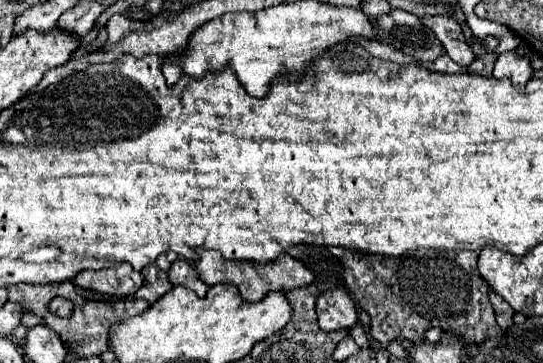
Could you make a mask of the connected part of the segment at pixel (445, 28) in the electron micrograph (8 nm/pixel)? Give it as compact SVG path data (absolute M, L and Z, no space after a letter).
M423 17L421 19L425 27L431 27L437 35L437 39L441 39L441 43L445 45L447 55L461 67L467 67L475 61L475 55L471 51L469 45L465 45L465 37L463 31L459 27L457 21L453 19L445 19L445 17Z

